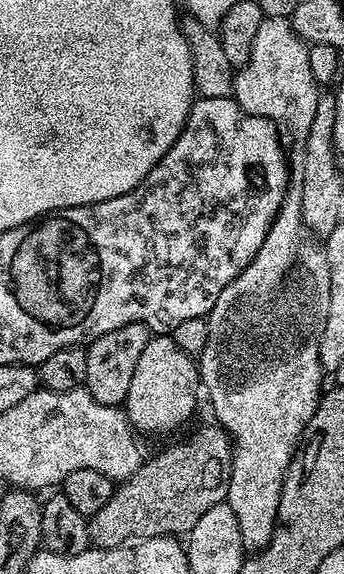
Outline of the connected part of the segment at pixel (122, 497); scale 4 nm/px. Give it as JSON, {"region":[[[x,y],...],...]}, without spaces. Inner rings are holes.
{"region":[[[219,426],[200,428],[181,444],[172,444],[156,457],[145,459],[144,465],[115,489],[104,507],[87,521],[88,539],[98,548],[122,548],[138,540],[159,536],[183,537],[202,517],[202,514],[218,503],[227,501],[230,474],[232,473],[233,439]]]}

